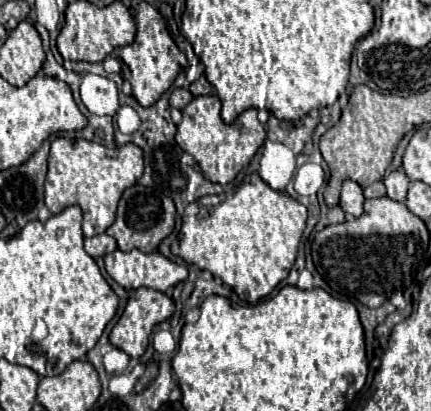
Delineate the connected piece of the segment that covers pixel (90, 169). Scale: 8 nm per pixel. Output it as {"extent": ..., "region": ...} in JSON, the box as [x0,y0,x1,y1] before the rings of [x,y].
{"extent":[45,138,143,238],"region":[[[55,138],[51,142],[49,172],[45,180],[45,206],[51,214],[59,214],[69,206],[81,206],[83,210],[83,234],[85,238],[103,234],[115,220],[115,210],[121,194],[137,184],[143,174],[143,152],[135,144],[123,148],[107,148],[89,140]]]}

